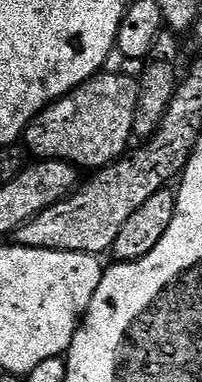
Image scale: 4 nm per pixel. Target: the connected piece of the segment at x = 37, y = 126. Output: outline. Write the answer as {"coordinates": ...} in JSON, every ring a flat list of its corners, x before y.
{"coordinates":[[109,70,101,71,99,74,89,78,84,84,78,85,73,92,68,92,63,98,53,102,50,107,42,109,42,111,28,123,28,129,25,130,22,137,23,143,26,145,27,151,31,153,31,155,33,152,33,157,41,160,61,160,62,162,71,164,72,167,77,170,83,170,83,168,88,168,87,170,99,170,106,167,107,164,115,164,121,156,129,151,130,143,128,144,128,140,131,141,133,139,132,127,134,126,135,106,138,94,137,81,133,78,131,80,128,74,112,73]]}

